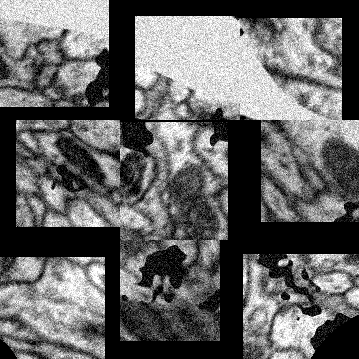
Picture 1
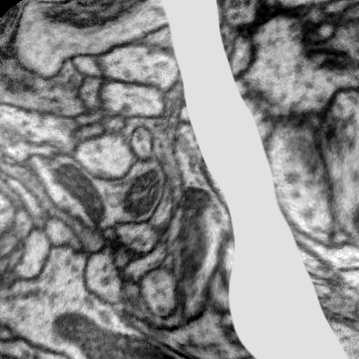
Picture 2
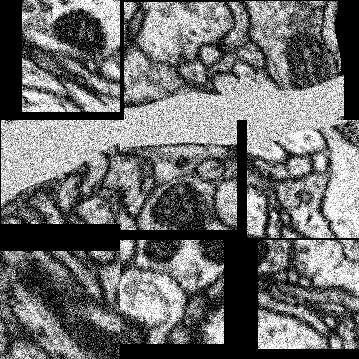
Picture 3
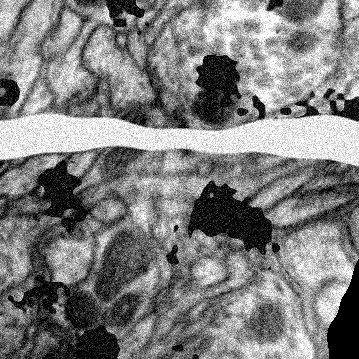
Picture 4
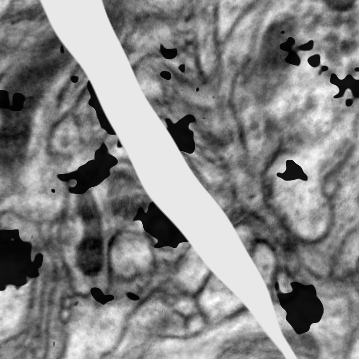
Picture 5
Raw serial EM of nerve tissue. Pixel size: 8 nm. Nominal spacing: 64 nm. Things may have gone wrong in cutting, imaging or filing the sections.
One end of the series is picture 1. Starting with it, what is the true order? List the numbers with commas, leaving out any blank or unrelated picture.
1, 2, 5, 3, 4

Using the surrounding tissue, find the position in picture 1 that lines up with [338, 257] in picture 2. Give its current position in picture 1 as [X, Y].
[314, 210]

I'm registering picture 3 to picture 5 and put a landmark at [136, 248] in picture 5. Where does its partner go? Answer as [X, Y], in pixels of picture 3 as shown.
[224, 194]

